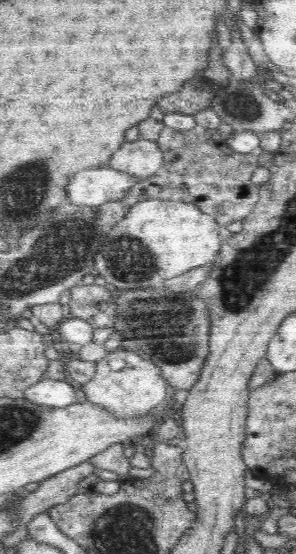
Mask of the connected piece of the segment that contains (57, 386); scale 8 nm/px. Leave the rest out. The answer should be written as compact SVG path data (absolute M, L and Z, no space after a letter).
M47 377L41 378L33 386L29 386L24 392L24 399L33 404L41 406L50 406L51 408L63 408L69 404L75 404L75 384L69 384L67 381L57 381Z

